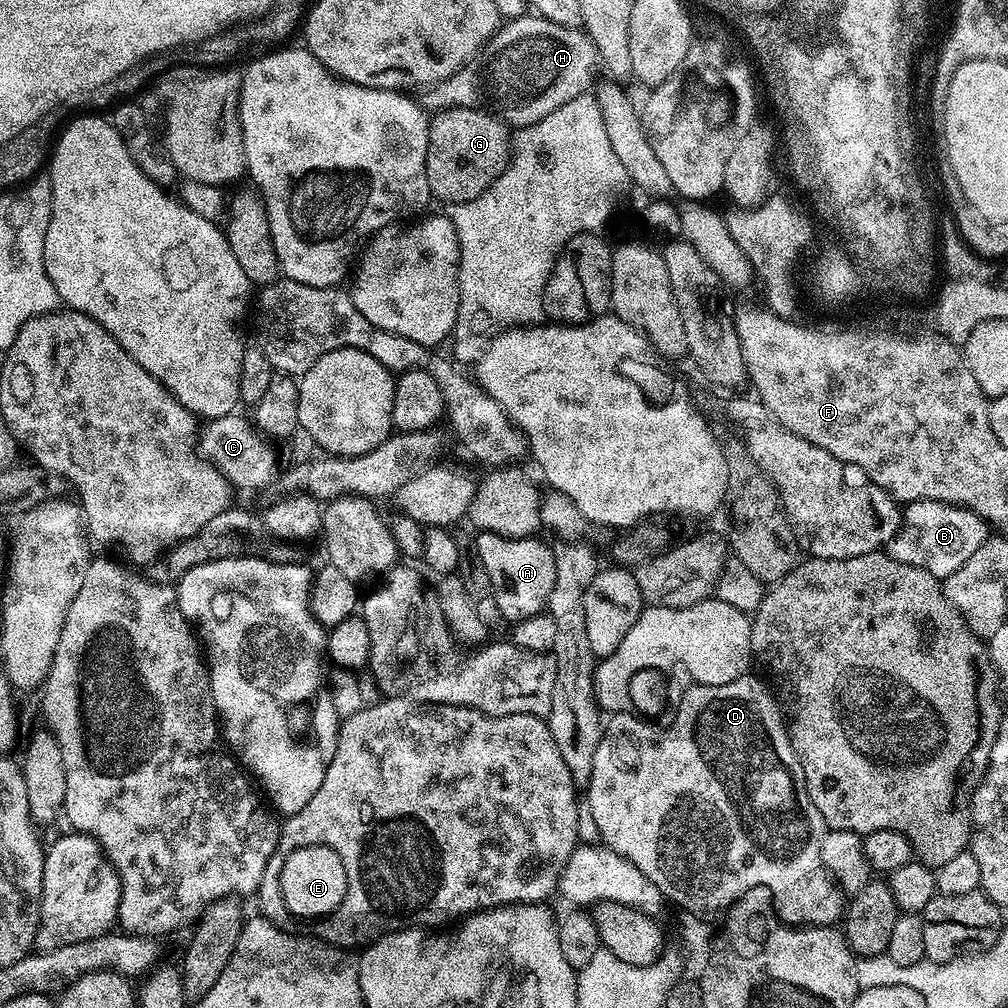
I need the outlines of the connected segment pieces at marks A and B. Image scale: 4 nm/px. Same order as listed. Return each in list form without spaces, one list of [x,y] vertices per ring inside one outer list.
[[[481,531],[475,535],[476,555],[486,574],[490,574],[494,598],[498,598],[498,610],[502,610],[505,621],[515,622],[545,611],[550,590],[554,590],[554,554],[551,547],[547,543],[544,545],[540,538],[519,540]]]
[[[914,500],[907,505],[900,529],[889,544],[886,545],[888,555],[898,562],[906,562],[910,566],[918,566],[938,578],[954,574],[982,542],[990,535],[990,524],[984,517],[962,508],[959,504],[947,504],[937,500]]]

